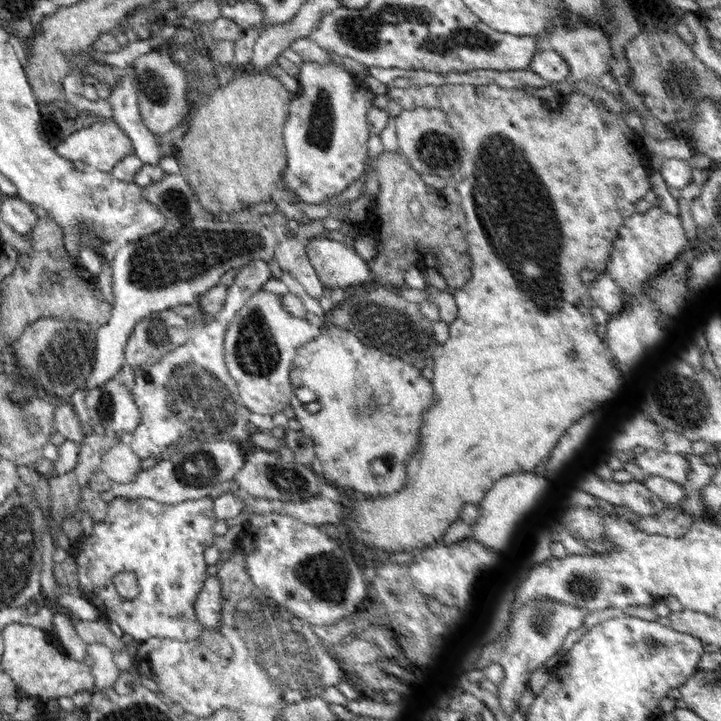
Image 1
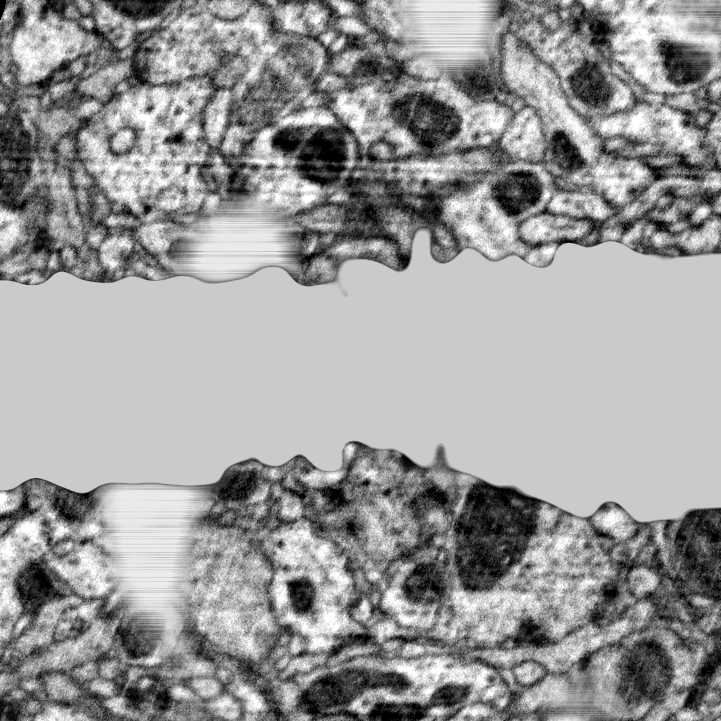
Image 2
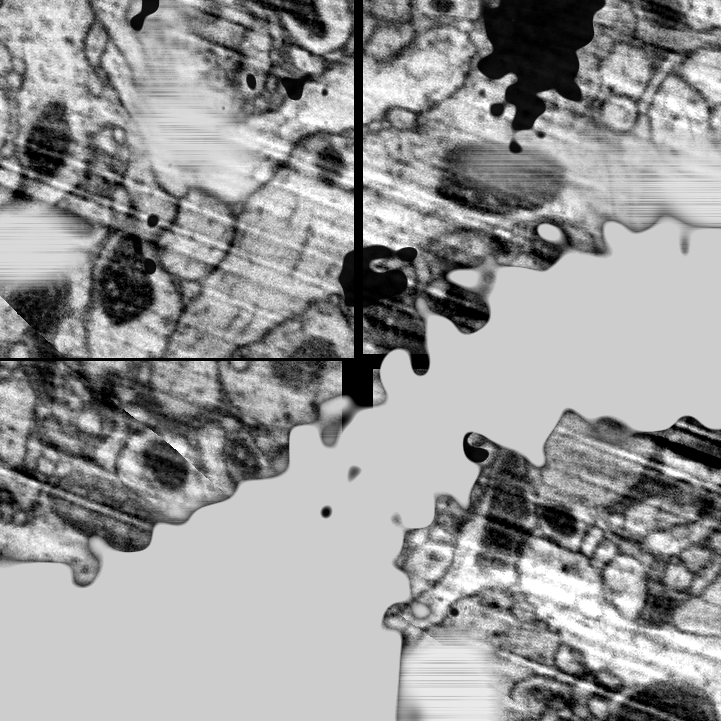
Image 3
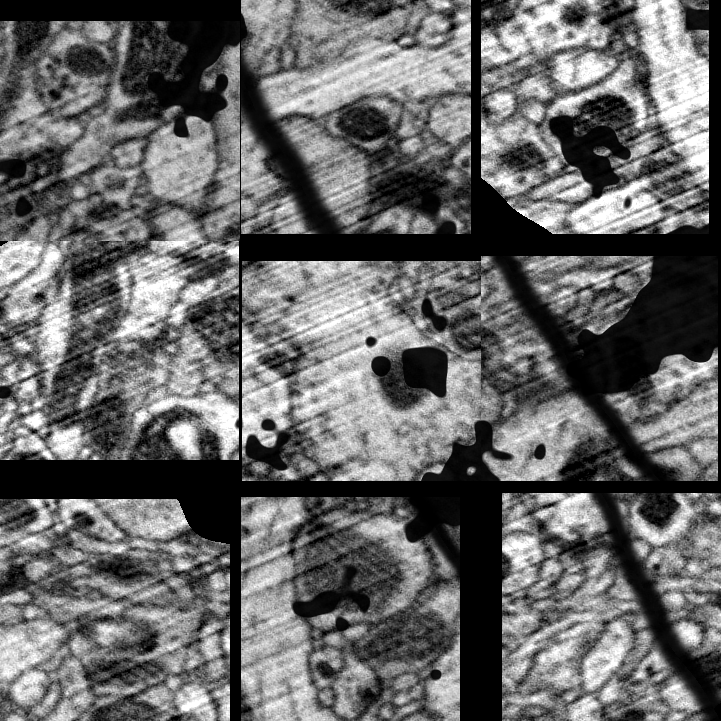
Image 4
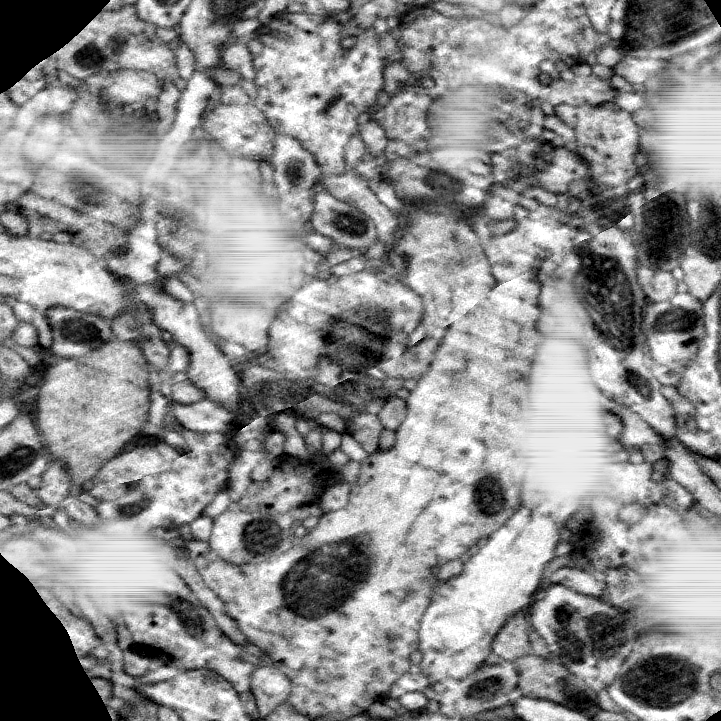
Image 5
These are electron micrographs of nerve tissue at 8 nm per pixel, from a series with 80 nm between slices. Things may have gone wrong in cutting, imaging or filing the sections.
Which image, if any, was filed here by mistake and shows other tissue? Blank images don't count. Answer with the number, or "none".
none

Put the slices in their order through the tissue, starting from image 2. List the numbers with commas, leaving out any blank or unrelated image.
2, 1, 3, 5, 4

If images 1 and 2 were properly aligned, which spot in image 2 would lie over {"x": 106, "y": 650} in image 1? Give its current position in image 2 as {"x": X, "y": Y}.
{"x": 106, "y": 70}

